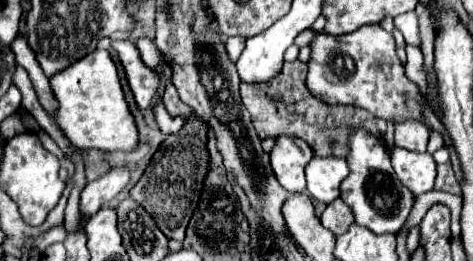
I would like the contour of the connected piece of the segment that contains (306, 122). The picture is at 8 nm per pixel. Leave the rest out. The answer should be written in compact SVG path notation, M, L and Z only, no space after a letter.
M285 62L283 70L269 82L263 84L245 84L241 82L241 100L245 108L251 114L253 126L257 128L259 138L277 138L281 134L285 136L297 136L303 138L317 156L347 156L347 136L351 128L361 126L367 128L371 134L383 138L385 134L385 122L383 118L377 118L373 114L367 114L367 110L359 110L355 106L329 106L325 102L319 102L305 86L305 74L307 64Z

